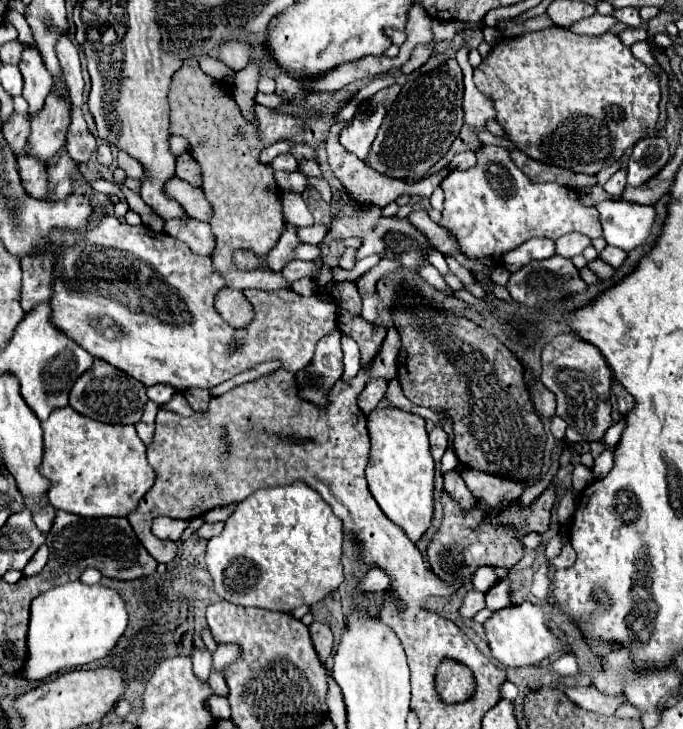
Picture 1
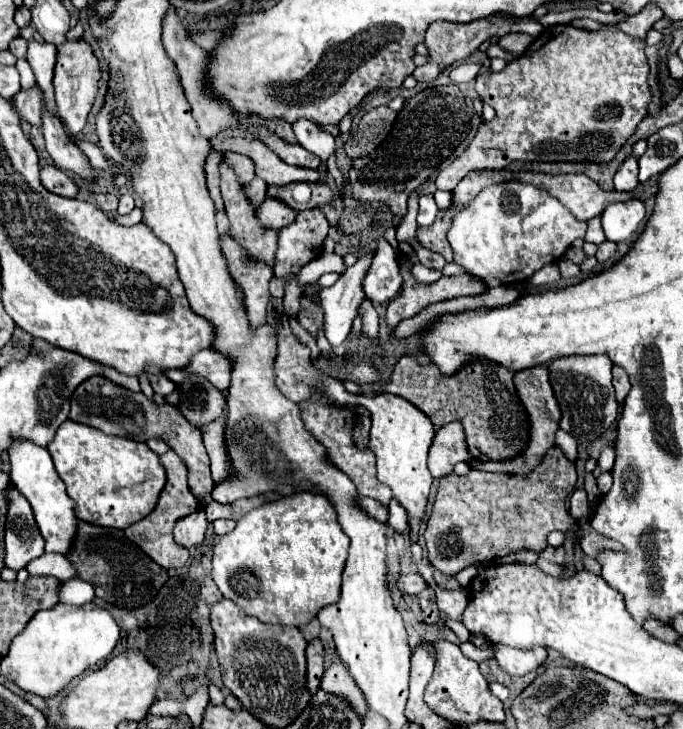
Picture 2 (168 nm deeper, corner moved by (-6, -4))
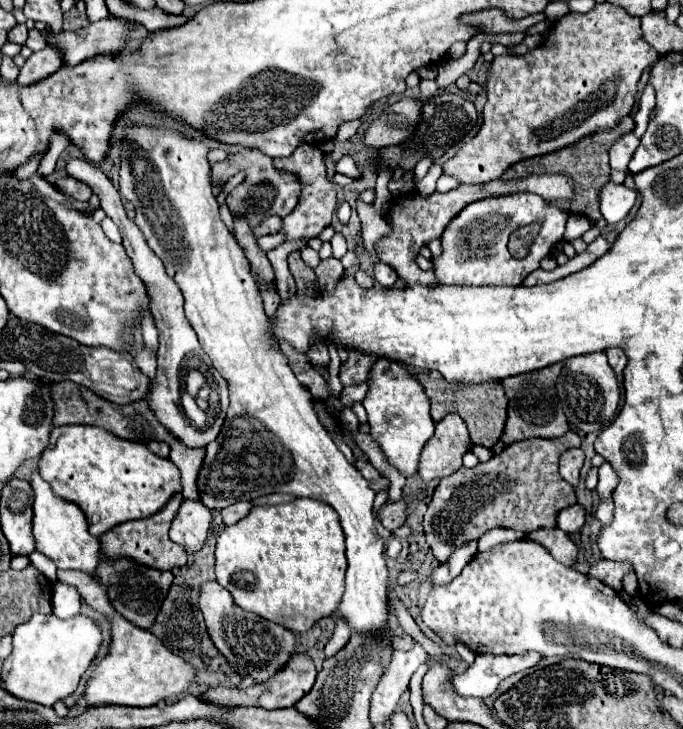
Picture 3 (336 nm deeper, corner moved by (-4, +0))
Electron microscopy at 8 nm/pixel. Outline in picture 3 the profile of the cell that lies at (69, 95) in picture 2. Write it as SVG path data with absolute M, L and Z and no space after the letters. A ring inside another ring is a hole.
M108 16L96 24L88 24L74 32L60 32L48 38L50 44L58 46L64 54L64 64L80 64L82 60L96 54L118 52L128 40L130 28L138 26L132 20Z

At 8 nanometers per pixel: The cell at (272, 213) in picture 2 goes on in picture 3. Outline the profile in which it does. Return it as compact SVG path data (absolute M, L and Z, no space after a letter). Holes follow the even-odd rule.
M270 216L270 218L264 220L260 226L254 228L254 234L256 234L256 236L276 234L276 232L280 232L280 228L282 228L282 218L278 218L278 216Z

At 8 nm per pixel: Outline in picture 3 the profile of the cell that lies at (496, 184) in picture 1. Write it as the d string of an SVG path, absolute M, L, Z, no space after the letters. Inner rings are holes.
M516 192L508 196L484 198L468 204L456 218L450 220L442 234L442 254L432 258L432 270L440 284L470 284L470 286L520 286L524 276L540 268L540 260L546 258L552 246L562 240L568 214L556 206L548 206L544 198L530 192ZM530 222L542 222L542 230L530 246L530 254L524 260L510 256L506 244L514 230Z

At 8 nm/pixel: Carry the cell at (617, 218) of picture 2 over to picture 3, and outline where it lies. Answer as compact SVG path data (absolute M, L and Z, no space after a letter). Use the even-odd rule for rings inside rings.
M608 182L600 188L600 212L608 224L616 224L628 216L636 202L636 192L624 184Z

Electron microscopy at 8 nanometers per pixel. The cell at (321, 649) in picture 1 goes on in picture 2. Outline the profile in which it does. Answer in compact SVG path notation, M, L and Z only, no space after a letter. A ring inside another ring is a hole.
M312 638L308 642L306 660L308 660L308 686L310 686L310 692L314 694L324 676L324 646L320 638Z

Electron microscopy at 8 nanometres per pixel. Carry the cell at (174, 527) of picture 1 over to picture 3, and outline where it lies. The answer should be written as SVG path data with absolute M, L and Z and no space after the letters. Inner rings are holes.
M184 500L176 518L172 520L170 538L188 552L198 552L208 536L212 512L200 500Z

